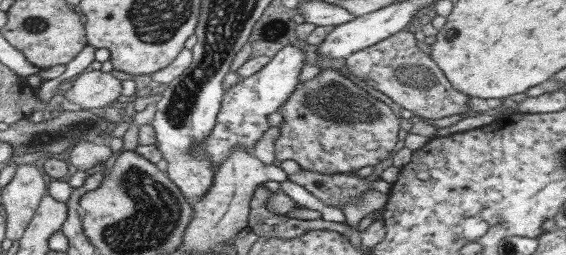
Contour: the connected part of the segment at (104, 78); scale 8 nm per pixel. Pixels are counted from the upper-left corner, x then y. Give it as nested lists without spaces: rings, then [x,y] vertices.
[[[93,70],[81,73],[70,89],[63,90],[62,95],[83,110],[105,107],[121,95],[122,82],[111,73]]]

